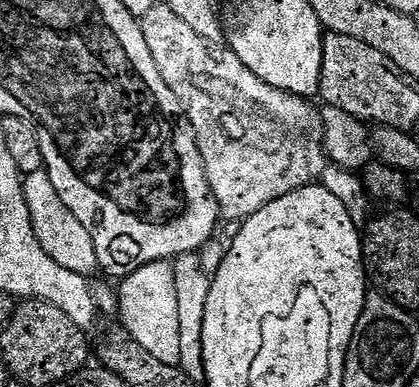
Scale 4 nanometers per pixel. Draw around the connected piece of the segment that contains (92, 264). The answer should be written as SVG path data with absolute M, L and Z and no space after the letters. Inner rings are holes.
M45 170L29 173L24 180L24 198L30 207L32 226L42 249L53 260L60 262L60 266L72 270L72 274L93 277L93 272L97 273L99 266L92 234L71 214L68 206L64 206L60 194L56 194L50 173Z

